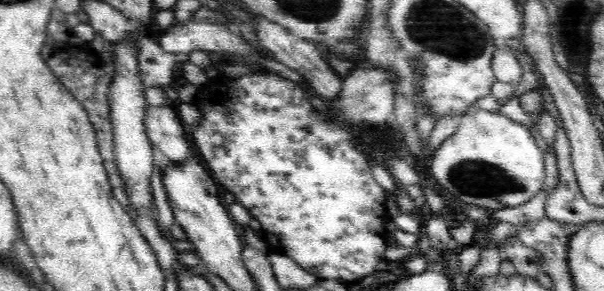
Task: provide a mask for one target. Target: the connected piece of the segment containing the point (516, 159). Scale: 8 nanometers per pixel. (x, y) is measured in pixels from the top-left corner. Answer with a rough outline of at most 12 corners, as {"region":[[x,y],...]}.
{"region":[[498,110],[462,114],[430,172],[494,212],[543,190],[542,152]]}

